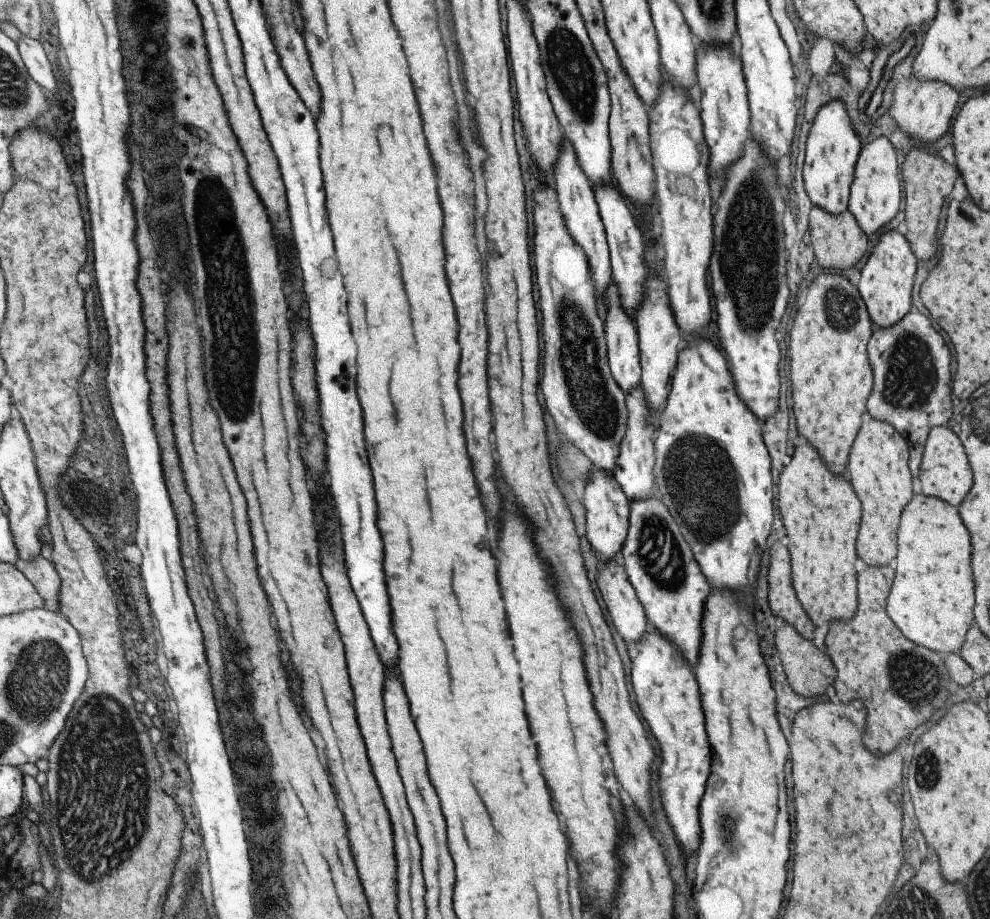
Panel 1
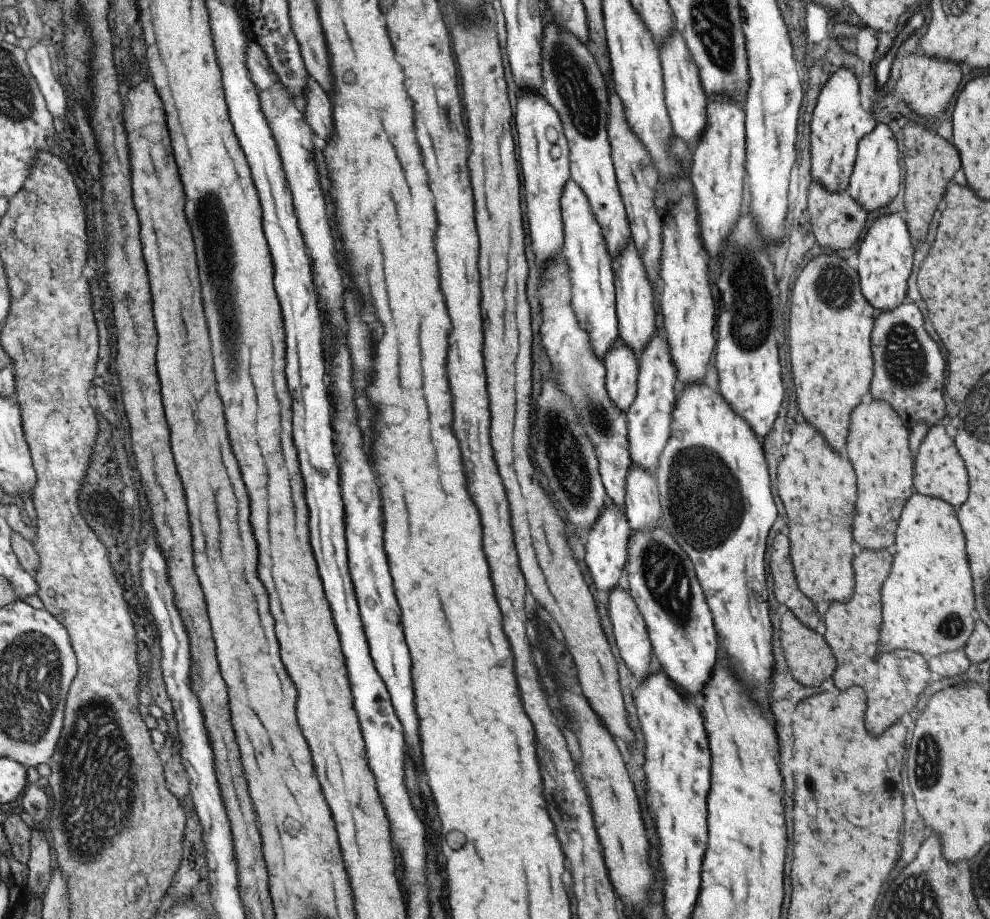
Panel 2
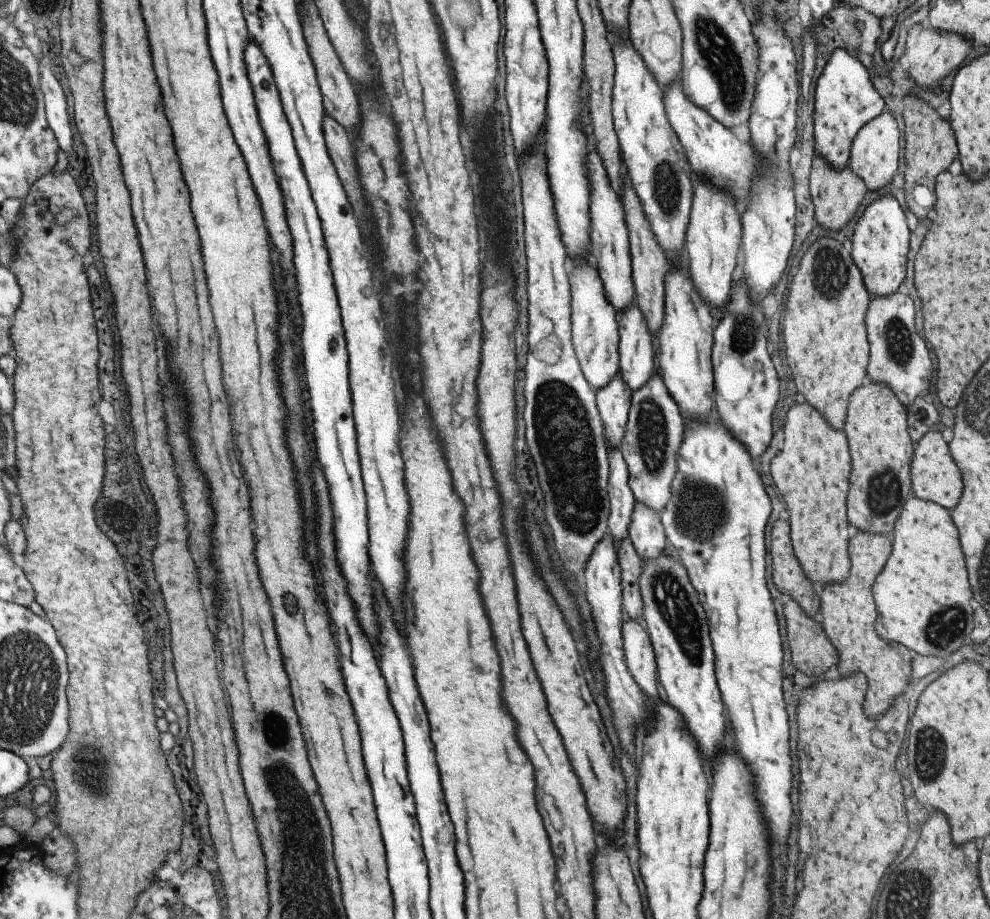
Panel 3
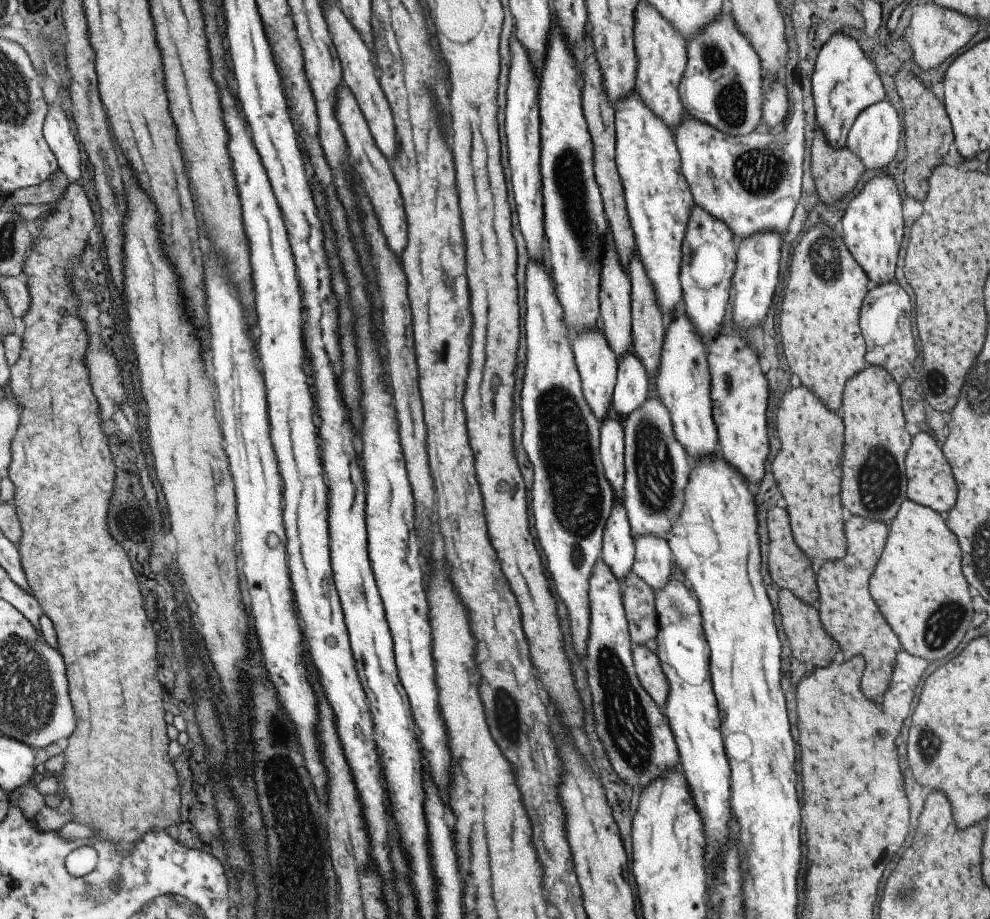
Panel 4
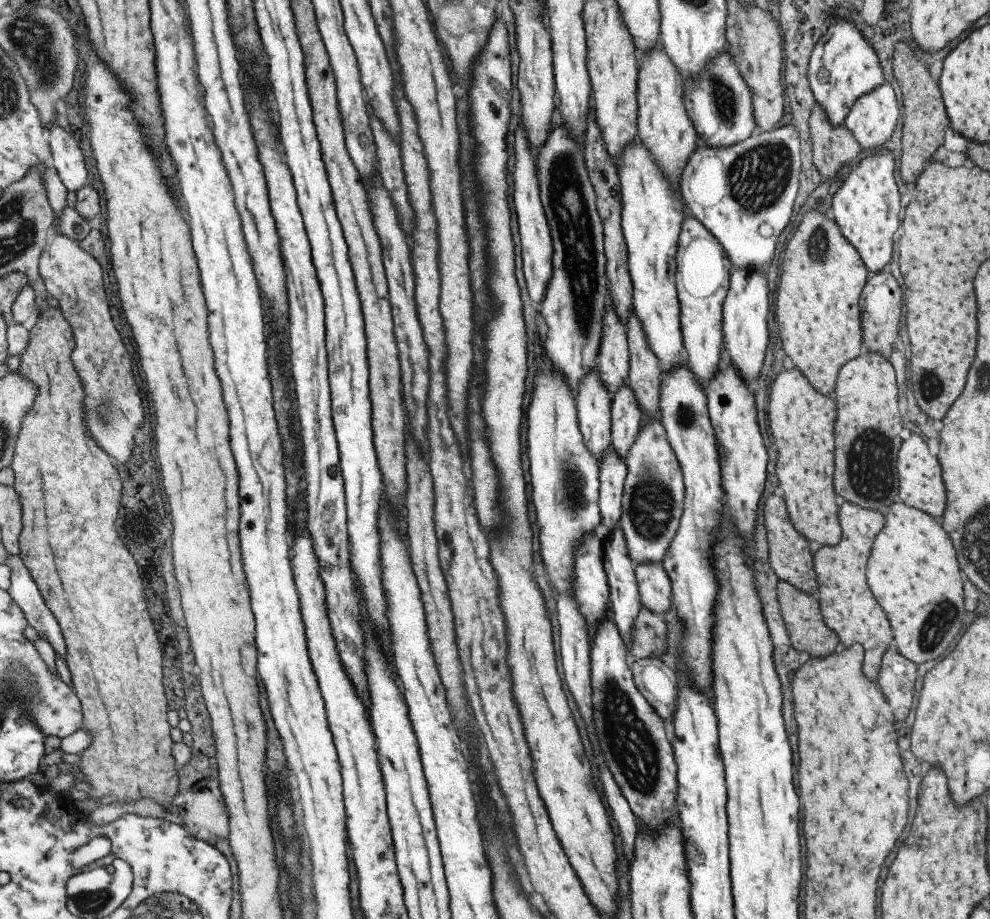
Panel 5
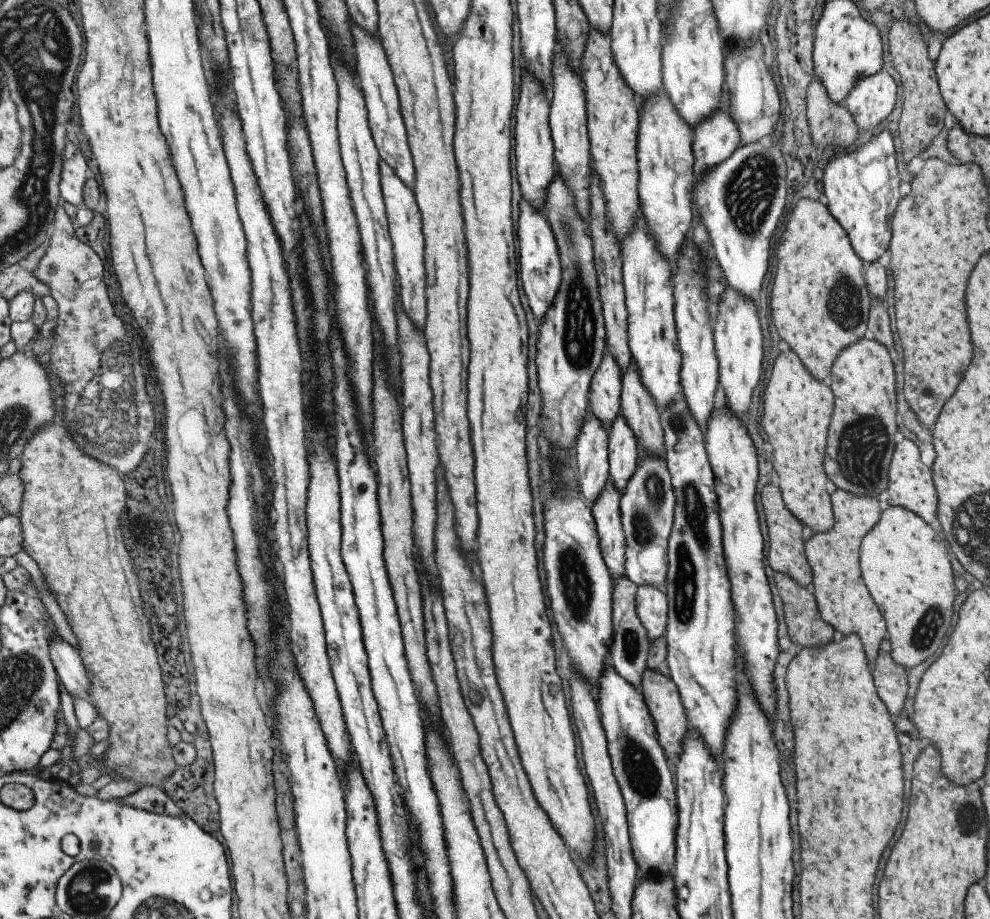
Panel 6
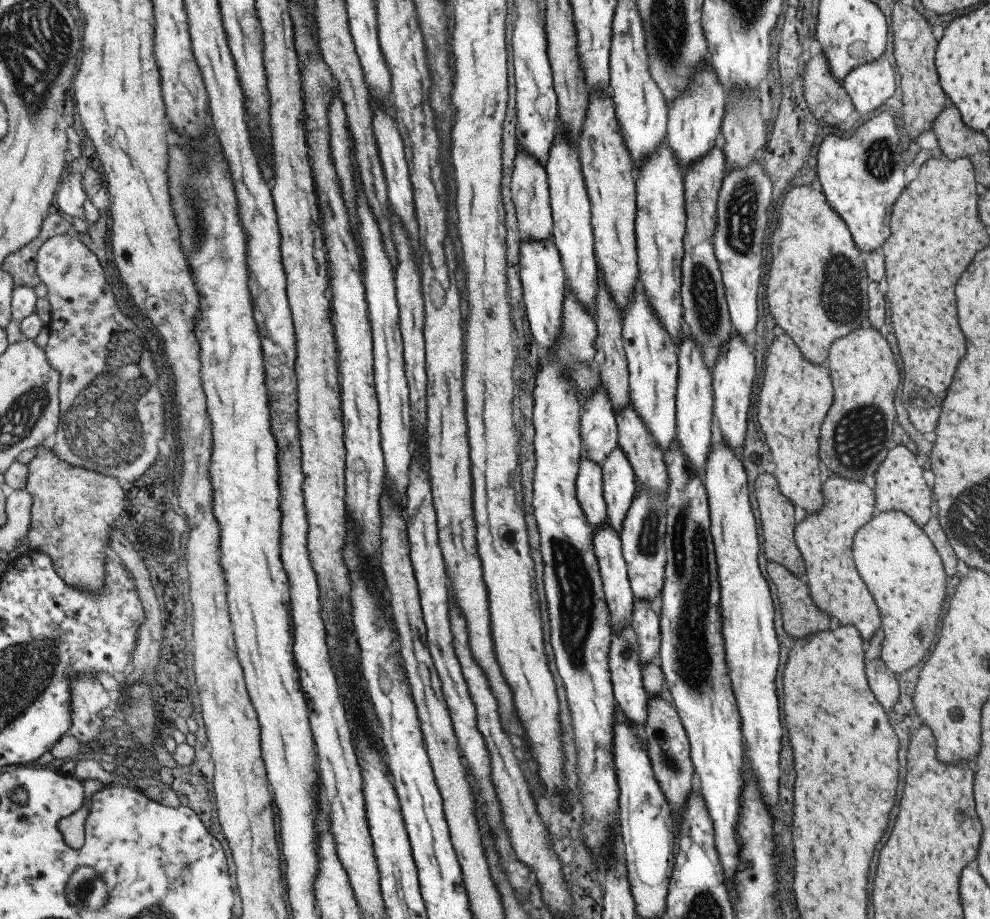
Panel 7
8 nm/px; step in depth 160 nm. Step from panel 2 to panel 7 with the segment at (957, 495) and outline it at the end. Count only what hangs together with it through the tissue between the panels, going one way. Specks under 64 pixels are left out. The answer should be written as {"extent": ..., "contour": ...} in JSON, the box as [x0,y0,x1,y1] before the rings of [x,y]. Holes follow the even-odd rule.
{"extent":[874,444,931,527],"contour":[[[892,444],[874,474],[874,501],[876,512],[904,512],[917,526],[922,527],[931,516],[931,492],[921,475],[921,456],[915,456],[904,445]]]}

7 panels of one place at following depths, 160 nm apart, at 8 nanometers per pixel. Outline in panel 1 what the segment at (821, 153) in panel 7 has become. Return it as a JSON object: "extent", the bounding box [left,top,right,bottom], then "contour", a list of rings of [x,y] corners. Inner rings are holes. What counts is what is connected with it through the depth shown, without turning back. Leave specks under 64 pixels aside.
{"extent":[857,230,916,328],"contour":[[[896,230],[880,235],[873,252],[859,272],[857,292],[866,308],[866,313],[875,328],[887,328],[899,322],[911,308],[911,291],[916,271],[916,258],[905,237]]]}

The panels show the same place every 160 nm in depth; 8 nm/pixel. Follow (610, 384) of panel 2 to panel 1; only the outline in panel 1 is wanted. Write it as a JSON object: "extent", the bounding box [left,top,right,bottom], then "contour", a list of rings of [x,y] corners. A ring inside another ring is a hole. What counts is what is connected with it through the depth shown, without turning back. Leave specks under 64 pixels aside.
{"extent":[602,282,640,395],"contour":[[[613,282],[604,288],[602,302],[606,307],[604,314],[604,339],[606,342],[606,355],[611,376],[615,379],[618,387],[626,395],[632,388],[639,386],[640,360],[638,357],[638,338],[632,319],[622,307],[618,296],[618,288]]]}

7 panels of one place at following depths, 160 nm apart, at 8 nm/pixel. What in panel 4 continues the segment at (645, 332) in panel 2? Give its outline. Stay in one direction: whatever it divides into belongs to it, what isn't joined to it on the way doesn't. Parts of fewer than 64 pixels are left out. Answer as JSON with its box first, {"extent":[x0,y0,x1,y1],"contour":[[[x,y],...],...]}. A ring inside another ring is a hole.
{"extent":[610,346,649,419],"contour":[[[633,346],[631,352],[625,353],[619,360],[616,368],[616,381],[612,392],[612,401],[610,402],[611,408],[617,411],[620,419],[624,418],[632,411],[635,410],[647,396],[647,386],[649,386],[648,374],[642,365],[642,362],[633,354]]]}

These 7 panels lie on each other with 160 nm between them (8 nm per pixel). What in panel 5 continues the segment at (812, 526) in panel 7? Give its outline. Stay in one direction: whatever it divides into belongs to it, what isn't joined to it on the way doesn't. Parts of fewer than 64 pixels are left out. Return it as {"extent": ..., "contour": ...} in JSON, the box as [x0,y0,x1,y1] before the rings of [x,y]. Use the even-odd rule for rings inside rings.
{"extent":[812,502,892,680],"contour":[[[845,502],[839,508],[841,539],[833,548],[820,546],[812,555],[812,568],[817,582],[816,597],[822,620],[845,648],[854,643],[861,644],[864,651],[862,674],[868,680],[877,679],[881,656],[892,643],[889,622],[869,591],[865,578],[871,542],[883,528],[884,521],[884,514],[877,510],[867,510]]]}

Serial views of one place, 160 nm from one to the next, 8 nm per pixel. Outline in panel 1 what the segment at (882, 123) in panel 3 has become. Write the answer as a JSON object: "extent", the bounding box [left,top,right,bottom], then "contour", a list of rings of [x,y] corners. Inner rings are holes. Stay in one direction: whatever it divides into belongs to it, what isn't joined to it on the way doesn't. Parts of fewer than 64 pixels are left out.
{"extent":[846,136,901,238],"contour":[[[883,136],[863,145],[859,151],[846,210],[853,216],[857,226],[867,238],[873,236],[883,224],[887,224],[899,210],[901,190],[899,190],[899,167],[896,162],[895,151]]]}

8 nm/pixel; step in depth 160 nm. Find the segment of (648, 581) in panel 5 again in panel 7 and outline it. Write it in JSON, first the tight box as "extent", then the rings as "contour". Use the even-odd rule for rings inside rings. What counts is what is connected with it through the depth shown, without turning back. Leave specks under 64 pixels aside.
{"extent":[628,599,660,664],"contour":[[[635,599],[632,604],[632,619],[628,624],[637,637],[640,664],[650,663],[660,645],[659,617],[649,607],[647,599]]]}

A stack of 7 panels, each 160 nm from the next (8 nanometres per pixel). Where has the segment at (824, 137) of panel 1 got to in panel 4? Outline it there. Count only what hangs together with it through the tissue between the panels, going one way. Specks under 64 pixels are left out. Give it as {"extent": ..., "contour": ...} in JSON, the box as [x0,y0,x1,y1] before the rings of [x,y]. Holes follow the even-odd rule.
{"extent":[810,35,886,149],"contour":[[[831,35],[820,48],[813,66],[810,91],[814,102],[816,126],[824,134],[831,148],[842,149],[857,115],[864,108],[886,99],[883,86],[875,73],[875,67],[869,63],[857,42],[844,35]]]}

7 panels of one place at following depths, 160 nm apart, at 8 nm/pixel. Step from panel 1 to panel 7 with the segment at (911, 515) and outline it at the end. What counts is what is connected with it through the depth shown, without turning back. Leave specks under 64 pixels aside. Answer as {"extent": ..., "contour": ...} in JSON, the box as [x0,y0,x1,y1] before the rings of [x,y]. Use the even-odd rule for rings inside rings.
{"extent":[851,511,946,676],"contour":[[[901,511],[876,512],[869,522],[857,529],[851,548],[857,574],[865,583],[878,608],[881,621],[879,632],[882,633],[880,659],[893,676],[898,676],[921,662],[928,654],[927,650],[937,632],[937,620],[945,600],[946,572],[925,531]]]}

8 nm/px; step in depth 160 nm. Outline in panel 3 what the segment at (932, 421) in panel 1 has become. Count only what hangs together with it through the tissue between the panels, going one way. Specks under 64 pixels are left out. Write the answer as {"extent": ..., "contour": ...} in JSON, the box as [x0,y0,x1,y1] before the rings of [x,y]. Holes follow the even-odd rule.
{"extent":[864,291,933,408],"contour":[[[902,291],[886,297],[871,298],[864,321],[869,343],[867,381],[883,383],[905,408],[917,397],[928,399],[933,364],[925,340],[919,337],[913,327],[913,301]]]}

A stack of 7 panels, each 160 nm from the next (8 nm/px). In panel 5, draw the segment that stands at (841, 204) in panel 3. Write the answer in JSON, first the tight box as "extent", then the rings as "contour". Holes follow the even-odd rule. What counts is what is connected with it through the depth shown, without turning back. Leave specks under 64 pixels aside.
{"extent":[808,103,860,180],"contour":[[[814,103],[808,119],[808,132],[811,149],[810,158],[814,169],[824,180],[835,178],[843,164],[849,164],[860,152],[857,140],[841,122],[833,126],[827,119],[823,108]]]}

